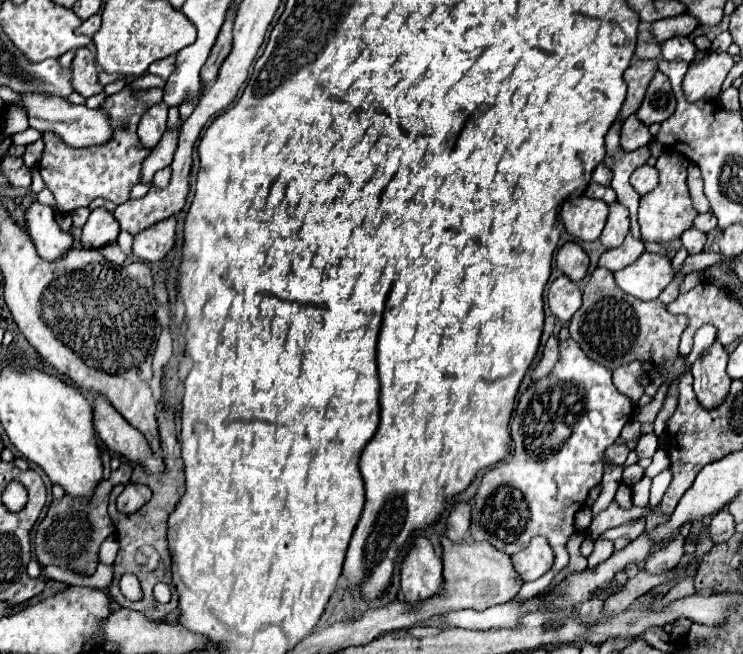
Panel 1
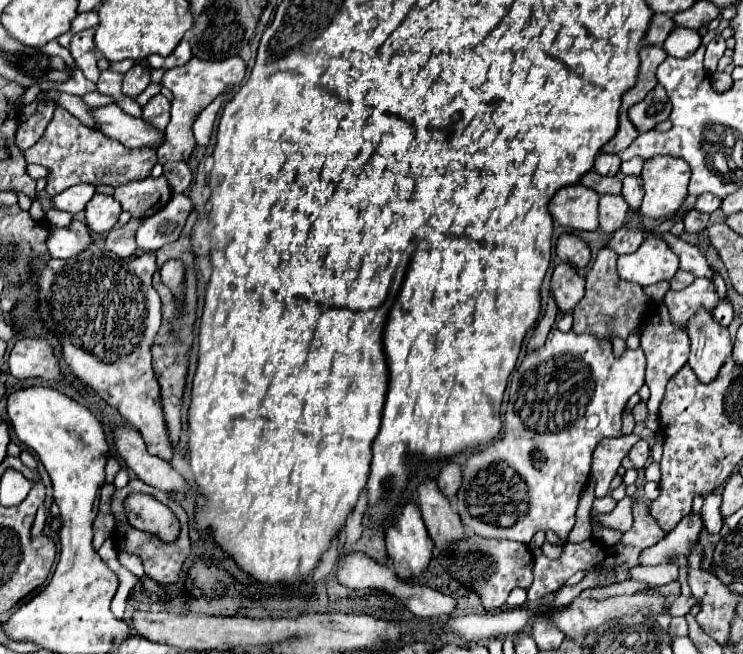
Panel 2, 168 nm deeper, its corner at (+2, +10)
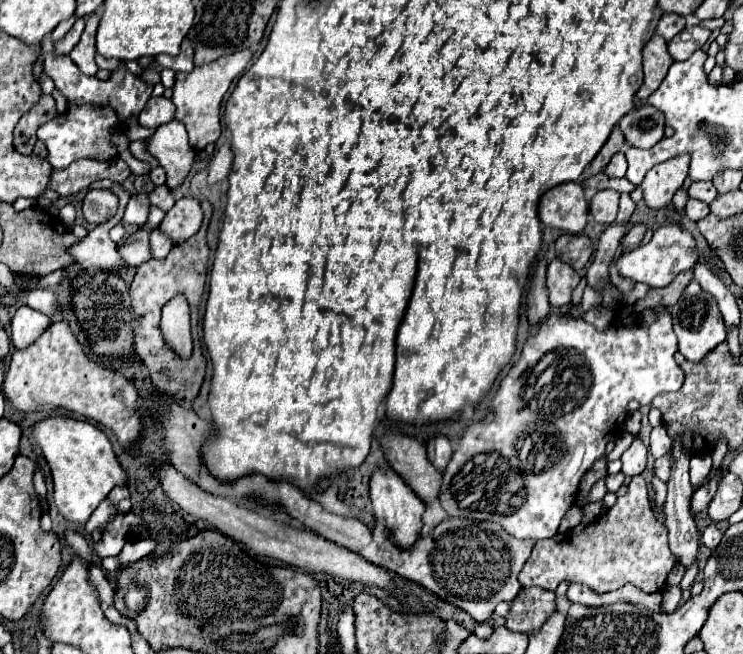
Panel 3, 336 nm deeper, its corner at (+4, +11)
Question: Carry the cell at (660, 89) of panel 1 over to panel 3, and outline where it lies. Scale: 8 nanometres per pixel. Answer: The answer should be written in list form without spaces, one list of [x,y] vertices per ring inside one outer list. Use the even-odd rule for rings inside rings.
[[[642,103],[620,119],[620,129],[630,145],[648,149],[664,137],[664,113]]]

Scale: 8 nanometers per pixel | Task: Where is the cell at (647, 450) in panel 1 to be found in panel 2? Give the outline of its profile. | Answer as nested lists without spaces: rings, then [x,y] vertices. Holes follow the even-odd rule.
[[[646,440],[636,442],[636,444],[632,446],[628,458],[632,460],[632,464],[634,464],[636,470],[642,470],[642,468],[648,464],[648,460],[650,460],[650,446],[648,446],[648,442],[646,442]]]

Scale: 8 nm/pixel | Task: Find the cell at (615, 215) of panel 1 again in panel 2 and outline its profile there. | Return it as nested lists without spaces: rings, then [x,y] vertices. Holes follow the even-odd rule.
[[[602,194],[600,196],[600,206],[598,206],[598,220],[600,220],[600,230],[606,234],[612,234],[622,228],[624,218],[628,214],[628,204],[624,202],[622,196],[614,194]]]

